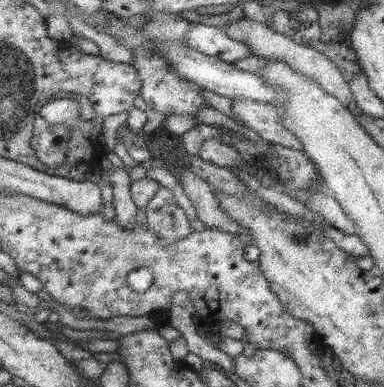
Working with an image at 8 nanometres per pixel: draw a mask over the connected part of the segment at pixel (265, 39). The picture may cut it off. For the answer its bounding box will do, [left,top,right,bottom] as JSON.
[223,17,358,109]

